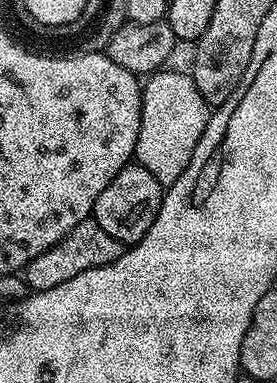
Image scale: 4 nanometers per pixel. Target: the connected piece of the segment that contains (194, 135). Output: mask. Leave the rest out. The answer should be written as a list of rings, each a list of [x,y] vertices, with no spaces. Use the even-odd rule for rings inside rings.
[[[167,71],[148,75],[142,85],[141,130],[134,154],[137,163],[145,166],[145,170],[149,170],[149,174],[164,186],[170,186],[185,174],[185,166],[189,166],[189,158],[193,158],[201,134],[205,134],[209,115],[209,103],[195,85],[193,76],[186,71]]]

